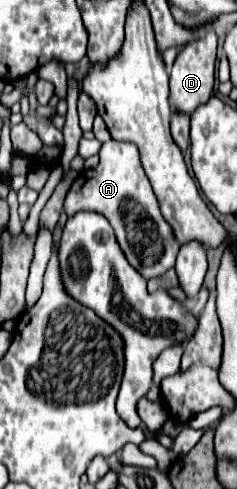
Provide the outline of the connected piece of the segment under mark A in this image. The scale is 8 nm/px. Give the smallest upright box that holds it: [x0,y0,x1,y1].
[64,140,180,280]

